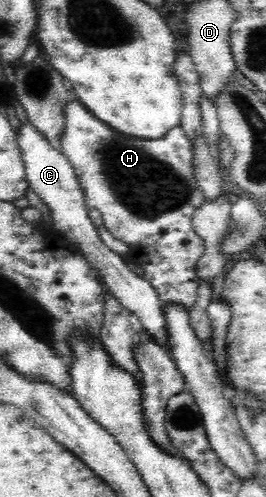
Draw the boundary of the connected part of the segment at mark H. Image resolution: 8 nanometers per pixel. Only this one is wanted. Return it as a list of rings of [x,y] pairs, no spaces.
[[[69,99],[64,106],[63,114],[65,115],[65,124],[62,130],[62,137],[59,139],[59,150],[70,160],[70,164],[74,167],[74,171],[78,181],[80,182],[80,187],[84,192],[85,202],[89,210],[96,209],[102,214],[103,225],[108,231],[116,238],[120,239],[131,248],[129,256],[140,257],[140,255],[147,255],[154,259],[153,263],[144,263],[142,265],[144,269],[143,277],[146,278],[150,283],[153,284],[154,289],[158,292],[162,303],[167,304],[168,302],[178,302],[184,305],[186,310],[190,311],[196,296],[198,295],[198,282],[197,282],[197,263],[202,253],[206,251],[206,244],[204,244],[204,238],[196,234],[196,230],[193,228],[193,213],[194,210],[205,200],[202,190],[198,190],[198,184],[193,176],[193,167],[191,164],[193,158],[193,149],[191,148],[190,142],[184,128],[181,125],[175,125],[172,129],[169,129],[164,135],[158,139],[146,139],[146,138],[136,138],[129,137],[128,135],[123,135],[119,133],[118,130],[114,130],[112,126],[104,123],[104,121],[98,119],[94,116],[90,110],[86,110],[86,106],[80,103],[80,100]]]

